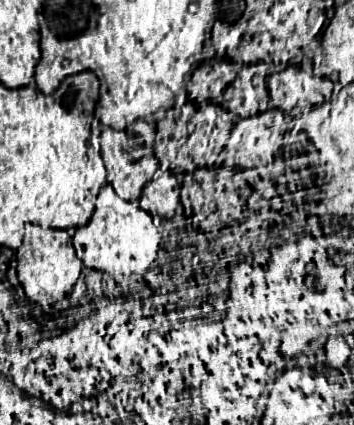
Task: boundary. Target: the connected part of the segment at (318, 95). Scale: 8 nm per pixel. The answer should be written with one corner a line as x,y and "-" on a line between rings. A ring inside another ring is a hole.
291,64
269,78
269,96
273,106
289,116
307,104
327,100
331,90
333,82
329,78
315,76
307,64

